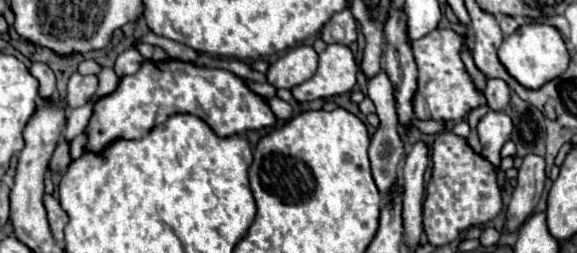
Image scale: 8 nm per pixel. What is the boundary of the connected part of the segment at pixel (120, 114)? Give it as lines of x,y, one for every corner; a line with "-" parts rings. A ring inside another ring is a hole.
148,60
136,74
122,76
116,90
98,98
84,134
88,138
84,152
102,154
116,140
140,140
152,128
162,126
172,114
192,114
202,118
220,138
260,130
276,122
268,100
252,92
246,82
230,70
206,68
182,60

